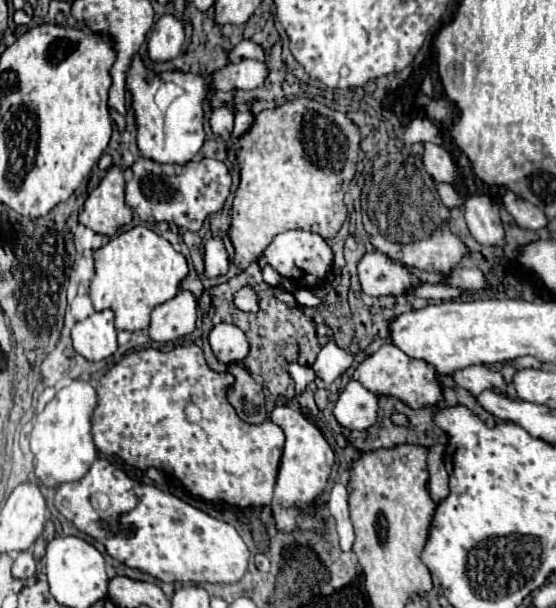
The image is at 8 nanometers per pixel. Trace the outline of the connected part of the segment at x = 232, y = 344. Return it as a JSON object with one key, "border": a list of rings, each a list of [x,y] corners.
{"border":[[[218,324],[210,332],[210,344],[214,350],[214,356],[218,362],[232,364],[240,362],[250,352],[250,340],[248,336],[234,324]]]}

